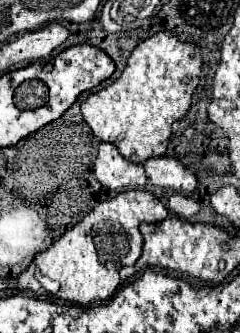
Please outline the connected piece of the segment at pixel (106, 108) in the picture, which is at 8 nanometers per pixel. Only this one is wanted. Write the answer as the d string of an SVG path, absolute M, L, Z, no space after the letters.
M157 32L135 46L123 74L111 86L83 100L83 120L99 142L115 144L119 154L133 164L163 156L173 122L187 114L191 94L199 84L201 64L197 46L181 42L171 32Z

